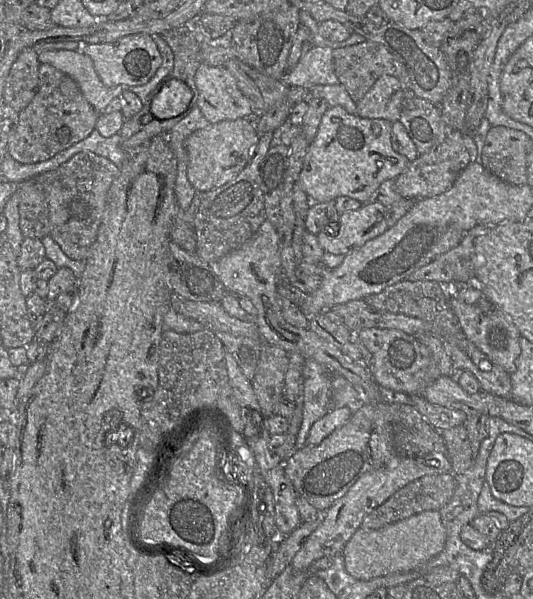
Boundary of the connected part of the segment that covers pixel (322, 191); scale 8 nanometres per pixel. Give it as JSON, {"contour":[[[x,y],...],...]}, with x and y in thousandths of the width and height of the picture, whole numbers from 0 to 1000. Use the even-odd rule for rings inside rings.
{"contour":[[[640,177],[615,180],[578,245],[563,287],[565,314],[583,339],[649,327],[687,341],[702,332],[719,302],[739,301],[741,306],[769,270],[737,250],[734,225],[735,205],[728,200],[679,197],[655,190]]]}

